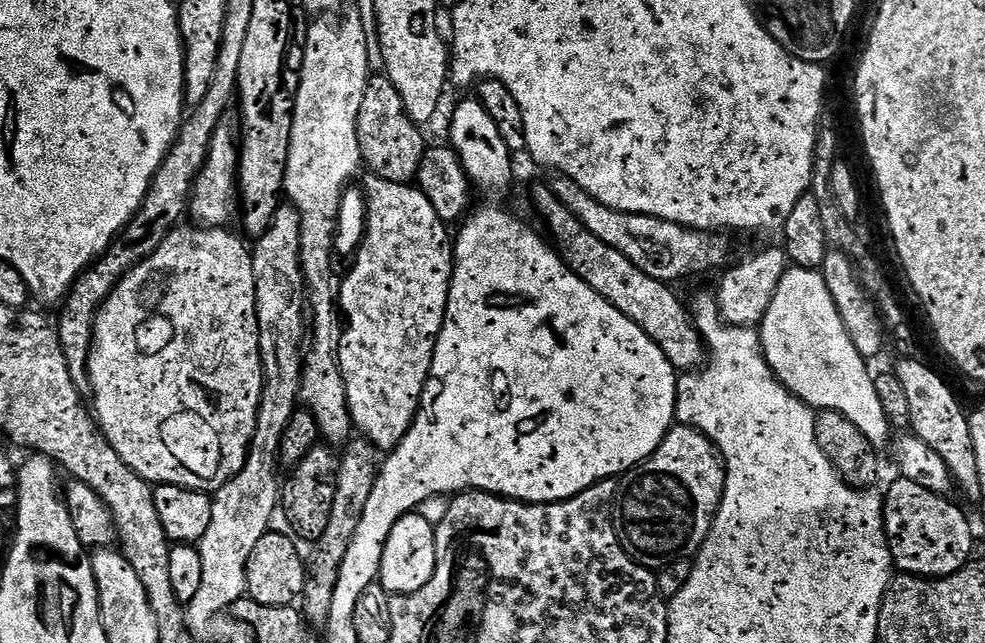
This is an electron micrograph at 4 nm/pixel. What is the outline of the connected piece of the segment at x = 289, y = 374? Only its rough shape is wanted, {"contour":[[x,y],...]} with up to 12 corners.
{"contour":[[300,215],[251,253],[264,389],[246,462],[212,496],[202,586],[216,620],[282,500],[280,443],[301,403],[310,312]]}

